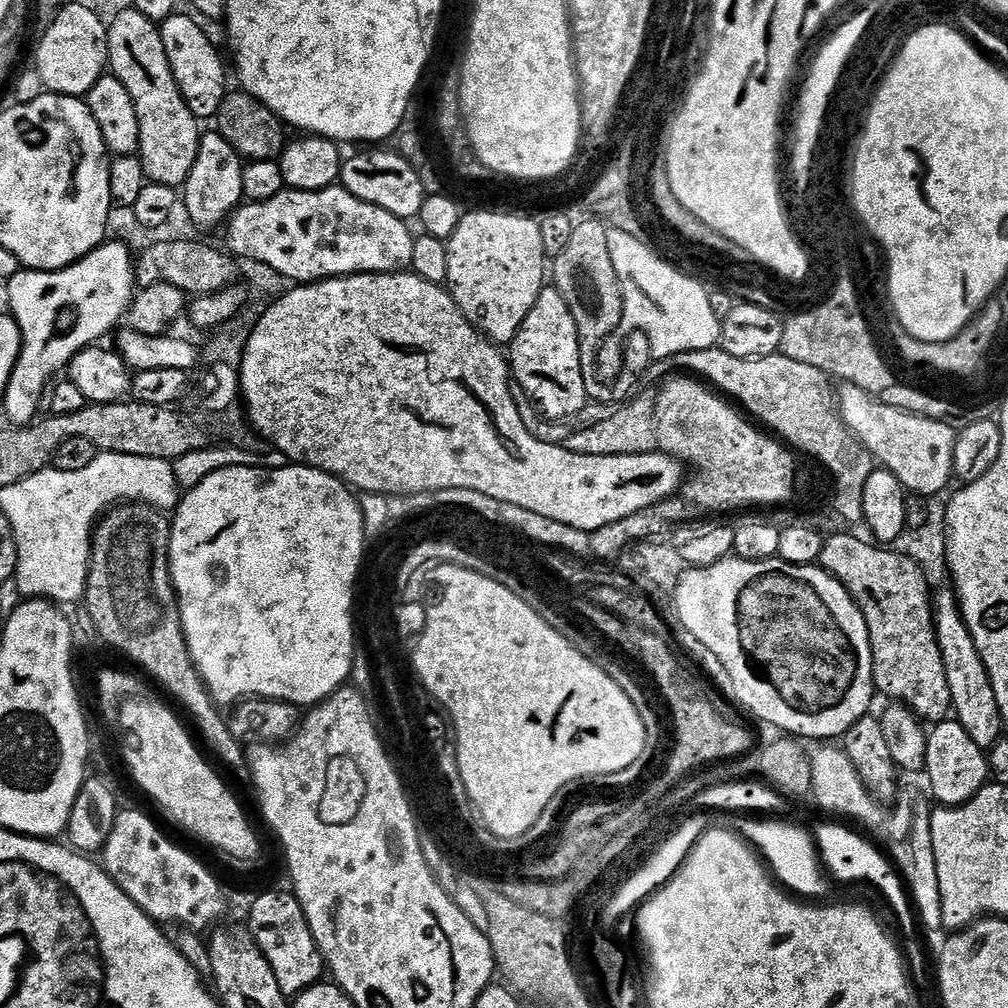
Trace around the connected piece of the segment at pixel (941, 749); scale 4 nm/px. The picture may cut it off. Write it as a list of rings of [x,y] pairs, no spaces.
[[[956,719],[941,720],[933,728],[936,729],[928,732],[924,763],[928,784],[932,787],[933,794],[940,799],[941,805],[965,804],[970,798],[974,798],[974,794],[978,794],[978,790],[982,790],[984,785],[989,783],[989,757],[985,749],[978,747],[974,738],[970,738],[970,734],[962,730]]]

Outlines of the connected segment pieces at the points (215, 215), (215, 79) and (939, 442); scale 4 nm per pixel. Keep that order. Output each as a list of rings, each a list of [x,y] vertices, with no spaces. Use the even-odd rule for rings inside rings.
[[[216,130],[201,135],[198,158],[195,159],[193,170],[182,186],[182,201],[195,227],[204,230],[214,230],[231,217],[243,201],[242,174],[243,159],[234,148]]]
[[[173,14],[166,18],[159,25],[160,37],[162,46],[166,46],[166,58],[170,62],[174,82],[178,82],[178,90],[186,106],[190,106],[197,120],[207,122],[217,115],[226,93],[224,64],[220,61],[220,52],[212,45],[211,38],[195,24],[197,21],[191,15],[188,16]]]
[[[841,383],[838,388],[838,411],[844,425],[881,469],[888,469],[909,493],[932,496],[954,480],[954,446],[957,429],[934,418],[922,418],[918,414],[906,414],[906,410],[894,410],[875,395],[853,384]]]

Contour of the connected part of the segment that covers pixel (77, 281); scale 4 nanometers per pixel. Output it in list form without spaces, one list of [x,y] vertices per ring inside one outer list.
[[[111,242],[101,244],[78,263],[56,272],[19,271],[8,280],[8,304],[12,307],[8,308],[20,327],[23,344],[2,405],[13,425],[27,426],[37,419],[40,399],[45,399],[53,383],[52,375],[59,368],[67,369],[77,354],[103,341],[100,339],[127,317],[138,283],[134,252],[132,256],[126,245]]]

